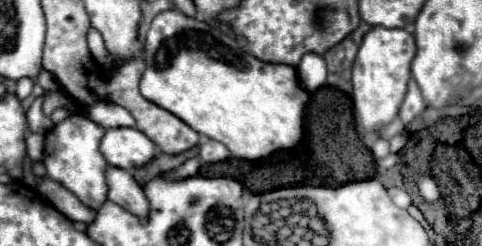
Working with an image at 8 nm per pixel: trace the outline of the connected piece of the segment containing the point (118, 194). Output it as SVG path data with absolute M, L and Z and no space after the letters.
M107 166L107 186L109 186L109 194L107 194L109 200L117 202L121 208L135 214L141 222L147 220L149 200L143 188L135 182L135 178L127 170Z

